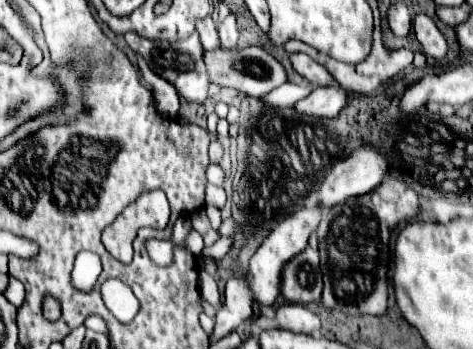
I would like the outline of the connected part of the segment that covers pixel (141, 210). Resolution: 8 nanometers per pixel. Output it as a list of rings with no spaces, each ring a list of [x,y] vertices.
[[[145,191],[131,205],[127,205],[117,219],[103,229],[101,241],[105,249],[121,263],[133,259],[133,239],[141,227],[165,229],[169,221],[169,201],[163,191]]]

